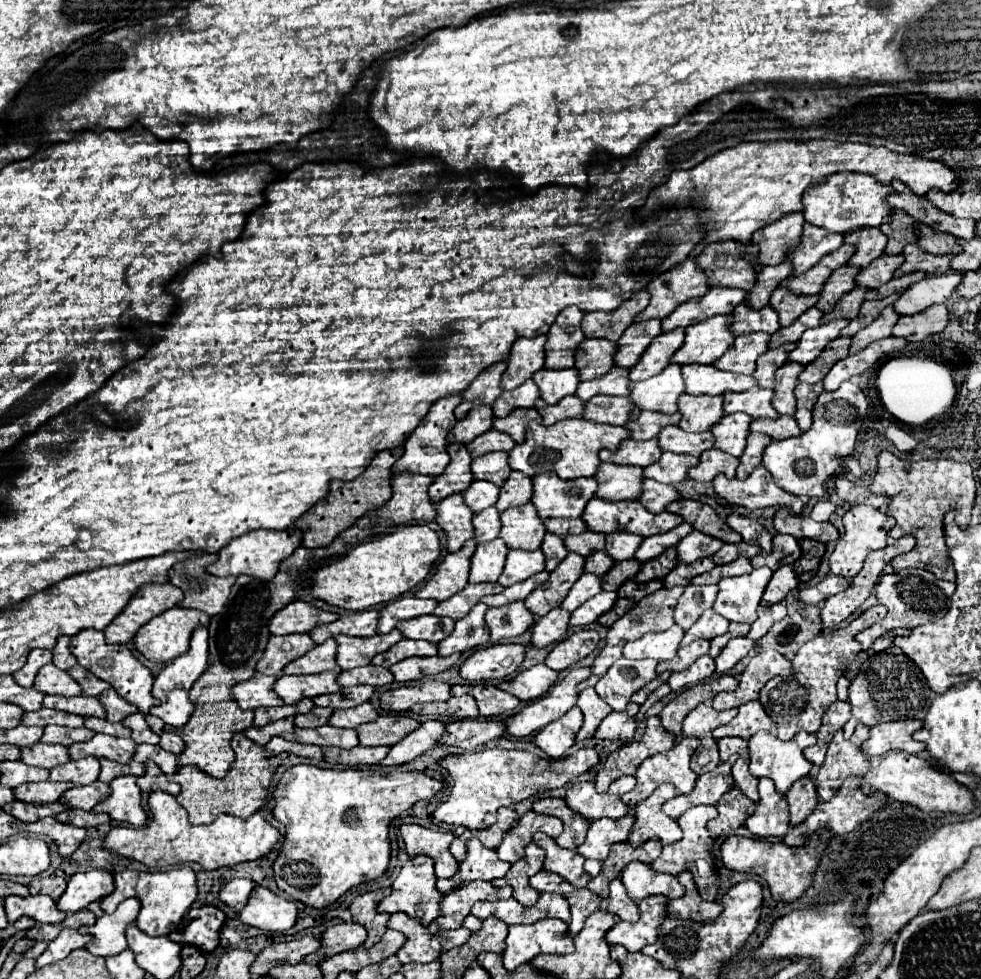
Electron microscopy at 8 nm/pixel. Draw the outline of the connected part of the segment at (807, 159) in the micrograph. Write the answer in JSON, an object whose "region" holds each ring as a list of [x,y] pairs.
{"region":[[[828,139],[812,141],[768,141],[768,143],[738,143],[732,149],[718,151],[688,171],[672,171],[668,183],[654,189],[640,209],[642,215],[662,211],[666,205],[700,201],[704,209],[700,215],[706,223],[704,245],[722,239],[748,243],[758,227],[764,227],[780,215],[790,215],[802,209],[802,193],[810,183],[820,181],[838,171],[856,171],[876,177],[888,185],[892,179],[902,181],[916,195],[926,195],[936,189],[952,193],[960,187],[960,179],[944,161],[930,161],[916,155],[900,155],[886,147],[872,147],[866,143],[838,143]]]}

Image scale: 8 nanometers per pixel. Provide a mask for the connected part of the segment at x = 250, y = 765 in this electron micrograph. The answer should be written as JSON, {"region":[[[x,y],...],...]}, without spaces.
{"region":[[[236,733],[230,745],[236,753],[236,759],[226,777],[214,779],[202,771],[196,771],[196,767],[178,767],[178,771],[172,777],[182,787],[176,795],[176,801],[188,811],[192,825],[208,825],[222,813],[250,817],[266,805],[268,787],[276,769],[282,765],[282,757],[266,757],[264,747],[252,743],[248,737],[244,737],[244,733]]]}

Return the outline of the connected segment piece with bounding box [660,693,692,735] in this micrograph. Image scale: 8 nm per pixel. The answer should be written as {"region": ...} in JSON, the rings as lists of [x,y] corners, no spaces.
{"region":[[[684,693],[684,695],[678,695],[674,701],[670,701],[670,703],[662,709],[662,715],[660,715],[662,725],[664,725],[668,731],[680,735],[680,733],[682,733],[682,721],[684,721],[684,717],[686,717],[690,711],[692,711],[690,695],[686,695],[686,693]]]}

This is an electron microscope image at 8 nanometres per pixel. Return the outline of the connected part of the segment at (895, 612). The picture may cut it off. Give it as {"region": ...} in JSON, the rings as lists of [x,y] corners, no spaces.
{"region":[[[904,569],[900,573],[882,575],[882,579],[876,585],[876,597],[878,597],[878,601],[882,605],[888,607],[888,615],[884,617],[884,621],[874,623],[866,631],[858,633],[856,639],[860,641],[862,649],[866,651],[880,635],[884,635],[890,629],[898,629],[898,627],[914,629],[918,625],[924,625],[924,623],[932,623],[932,621],[942,619],[948,613],[948,603],[950,603],[950,597],[952,597],[954,589],[956,589],[954,583],[940,581],[932,573],[928,573],[924,569]]]}

